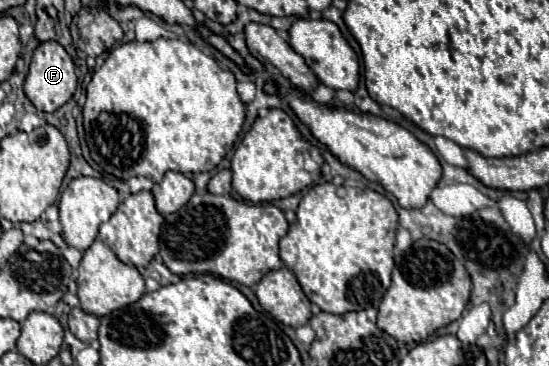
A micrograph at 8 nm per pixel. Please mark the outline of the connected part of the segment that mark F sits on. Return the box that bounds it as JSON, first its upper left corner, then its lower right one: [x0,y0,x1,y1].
[24,40,78,112]

